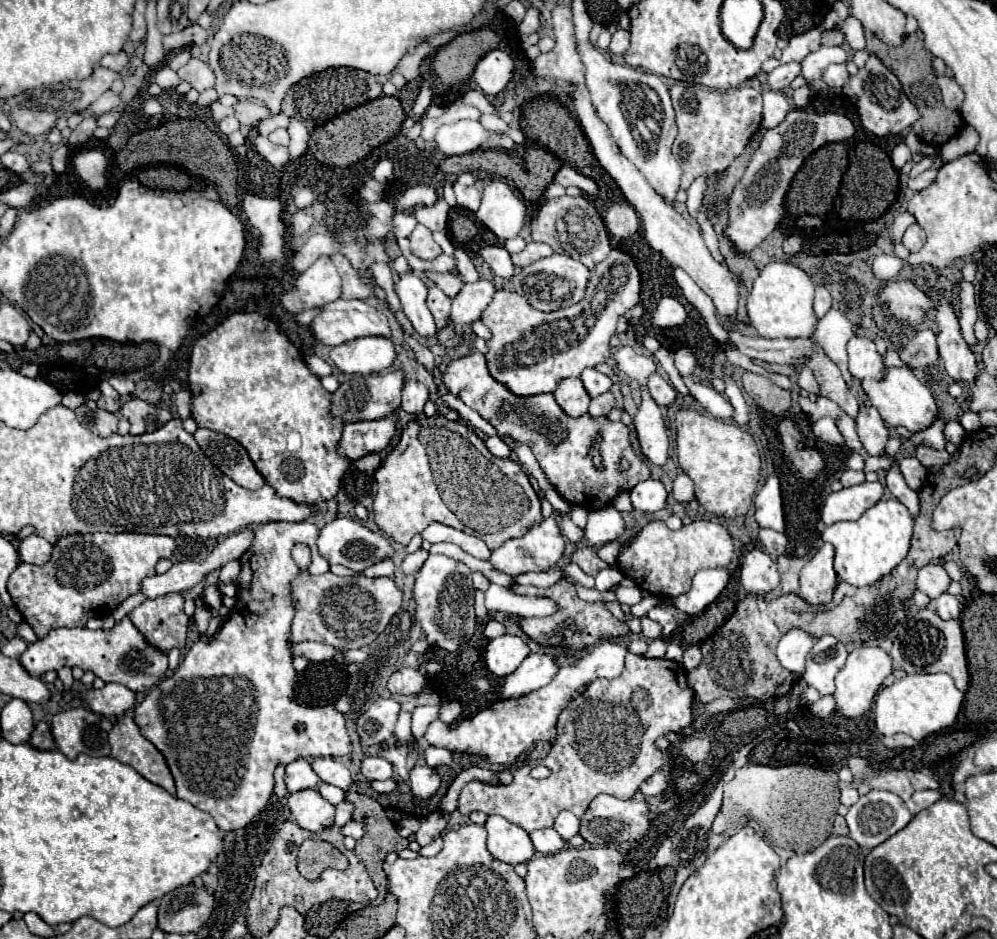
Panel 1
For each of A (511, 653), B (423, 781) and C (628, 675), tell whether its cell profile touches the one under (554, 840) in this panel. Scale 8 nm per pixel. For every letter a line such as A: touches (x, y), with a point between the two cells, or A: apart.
A: apart
B: apart
C: touches (540, 828)

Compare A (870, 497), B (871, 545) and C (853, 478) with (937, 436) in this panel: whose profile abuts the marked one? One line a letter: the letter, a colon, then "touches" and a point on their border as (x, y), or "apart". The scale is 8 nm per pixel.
A: apart
B: apart
C: apart

